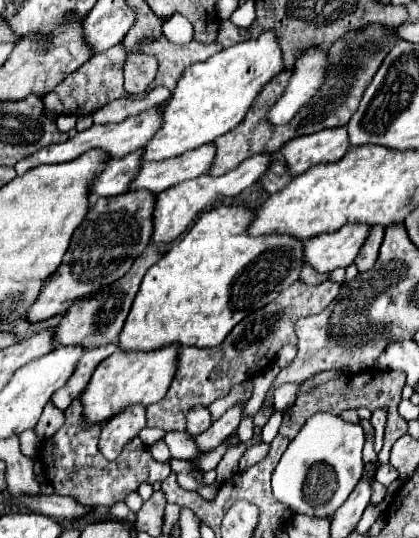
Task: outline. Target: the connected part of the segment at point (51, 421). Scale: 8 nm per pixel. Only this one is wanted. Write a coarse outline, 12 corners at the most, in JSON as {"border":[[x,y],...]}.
{"border":[[48,402],[36,424],[40,438],[50,438],[64,412]]}

